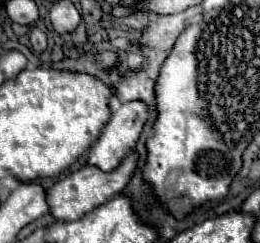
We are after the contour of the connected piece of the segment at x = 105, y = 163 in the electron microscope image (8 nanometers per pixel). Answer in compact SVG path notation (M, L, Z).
M140 100L126 102L112 114L108 126L104 126L98 142L88 152L88 164L102 172L112 172L134 148L140 132L148 120L148 108Z

